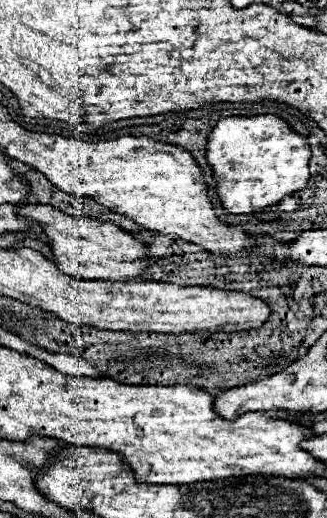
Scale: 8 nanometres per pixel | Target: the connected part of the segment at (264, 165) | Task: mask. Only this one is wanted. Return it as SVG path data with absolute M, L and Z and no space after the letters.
M255 115L255 117L225 117L221 119L209 135L205 159L213 169L215 191L223 203L223 209L231 213L257 213L265 207L277 205L287 195L301 191L309 181L309 159L311 151L305 137L297 135L287 127L287 123L275 115Z

